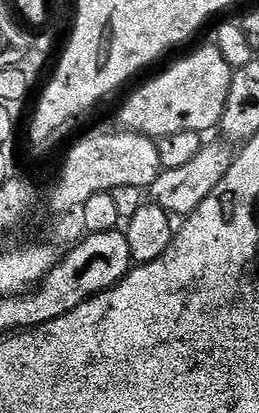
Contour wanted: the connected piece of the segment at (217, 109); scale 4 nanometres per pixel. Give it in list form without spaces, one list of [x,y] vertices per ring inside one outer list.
[[[207,45],[184,59],[179,59],[168,71],[160,73],[156,79],[148,81],[144,87],[139,87],[127,99],[127,104],[119,111],[118,126],[124,131],[135,131],[138,135],[147,135],[150,139],[162,141],[177,133],[208,133],[218,128],[221,117],[225,113],[225,101],[229,101],[232,69],[229,61],[221,57],[214,45]]]

